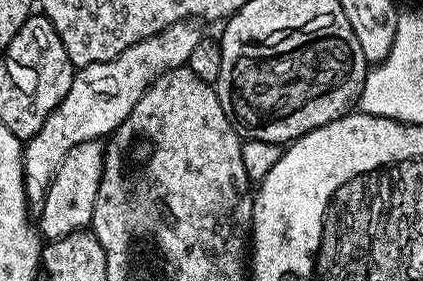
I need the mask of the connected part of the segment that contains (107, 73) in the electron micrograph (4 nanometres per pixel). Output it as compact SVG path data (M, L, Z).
M196 20L176 21L163 31L127 47L110 61L100 61L94 65L80 66L74 72L73 82L67 95L51 111L47 123L31 138L24 142L24 150L29 152L29 172L25 176L25 190L39 189L48 191L51 179L63 163L67 151L84 141L105 139L119 128L131 115L135 103L151 87L156 77L167 71L188 66L191 51L203 36Z

